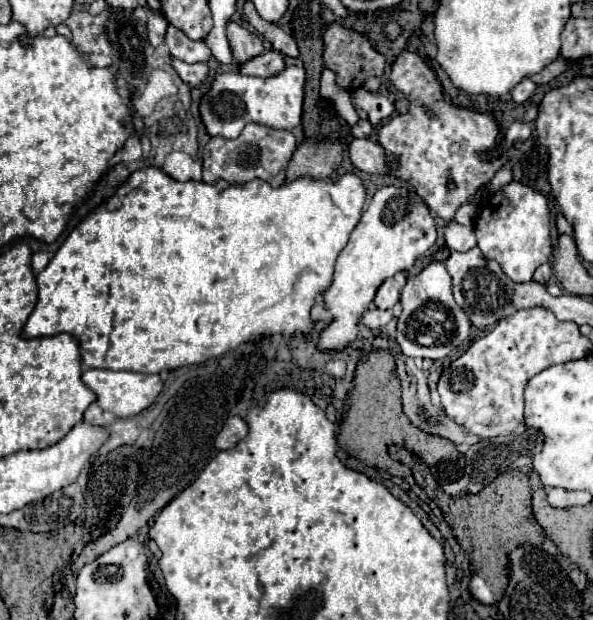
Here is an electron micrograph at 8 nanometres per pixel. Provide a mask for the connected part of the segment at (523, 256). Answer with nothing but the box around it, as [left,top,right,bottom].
[475,181,551,283]

